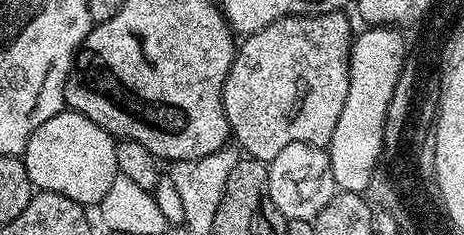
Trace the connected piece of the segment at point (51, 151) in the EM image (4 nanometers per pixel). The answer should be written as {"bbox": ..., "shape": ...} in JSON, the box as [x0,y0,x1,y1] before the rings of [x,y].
{"bbox":[21,109,119,207],"shape":[[[63,109],[55,117],[51,117],[35,129],[35,133],[28,139],[21,158],[34,188],[61,193],[84,207],[91,207],[91,205],[95,207],[101,203],[103,197],[111,189],[111,185],[119,177],[116,148],[116,138],[106,133],[101,126],[95,125],[86,115],[79,114],[72,109]]]}

